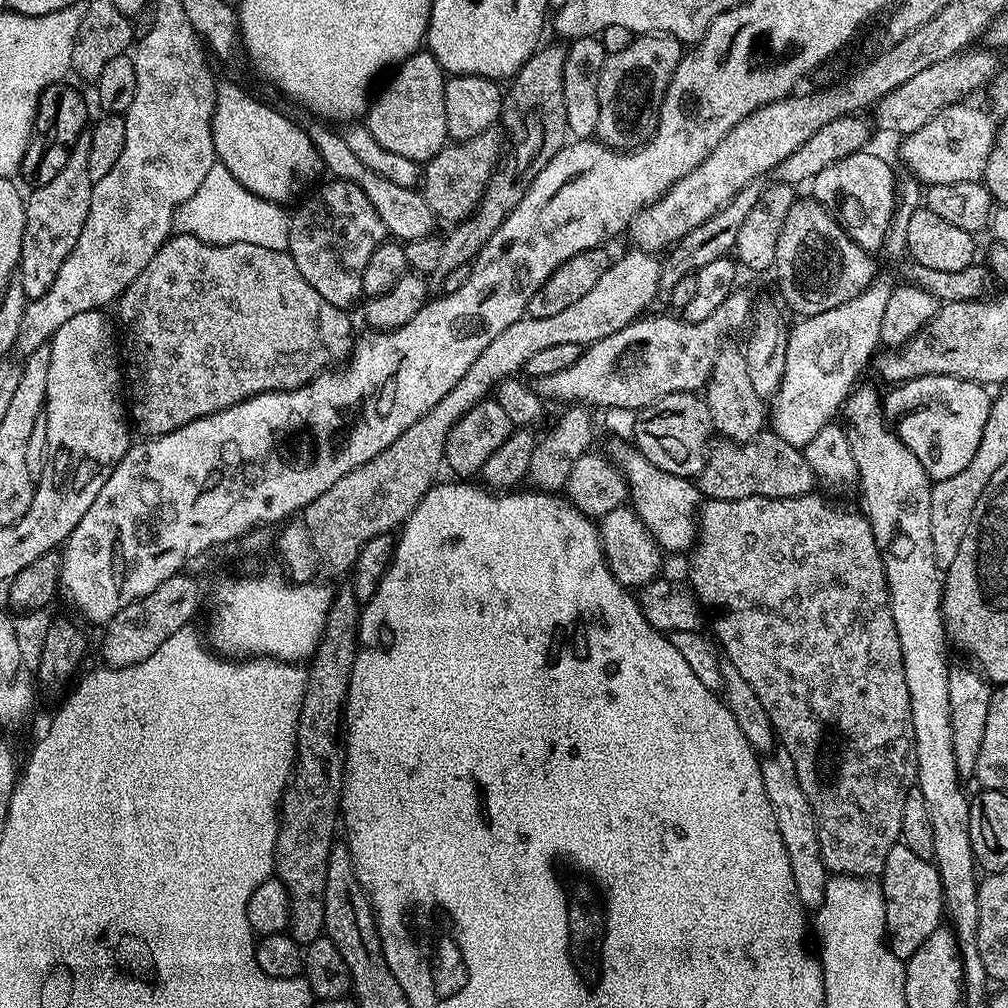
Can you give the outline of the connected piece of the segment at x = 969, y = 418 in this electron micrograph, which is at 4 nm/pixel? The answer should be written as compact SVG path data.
M920 376L913 380L901 383L893 387L889 396L883 397L884 416L888 420L888 425L896 433L896 437L902 441L922 462L926 474L934 482L954 478L954 474L962 474L966 466L970 463L970 458L974 458L974 450L978 450L978 442L982 442L982 429L986 426L986 414L990 414L990 406L993 397L988 396L989 389L982 384L975 384L972 381L963 381L962 378L948 376Z

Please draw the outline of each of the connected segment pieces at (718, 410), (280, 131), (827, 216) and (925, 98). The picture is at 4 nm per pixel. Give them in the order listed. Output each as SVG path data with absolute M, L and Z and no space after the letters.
M722 350L716 356L714 366L710 370L710 378L702 392L708 403L713 429L720 432L725 441L744 444L752 440L766 428L766 404L754 390L746 371L746 358L743 351L728 352Z
M234 82L217 83L211 133L217 161L226 166L242 186L268 201L286 204L286 201L292 199L316 174L323 173L324 167L319 152L313 145L307 129L302 126L300 128L292 119L252 96Z
M815 198L797 199L794 206L790 206L790 214L786 214L786 222L782 222L782 234L778 234L778 248L776 250L776 284L780 287L780 296L793 308L797 317L803 318L822 314L822 310L834 310L834 306L842 306L842 302L850 302L866 286L870 286L878 275L878 269L872 259L873 253L865 248L859 248L844 231L839 220L819 204Z
M969 47L955 56L926 67L926 70L915 74L914 78L907 79L902 85L882 96L874 105L877 126L884 132L897 132L897 137L903 138L926 126L926 122L930 122L930 118L934 118L934 114L938 114L943 108L967 101L968 95L979 88L980 91L987 89L998 71L997 53L987 47L978 47Z

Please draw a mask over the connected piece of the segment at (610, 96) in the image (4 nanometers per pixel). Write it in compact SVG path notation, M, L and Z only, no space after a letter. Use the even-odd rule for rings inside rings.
M663 34L637 35L626 46L626 50L608 54L601 68L601 77L598 78L595 139L617 150L631 150L645 144L658 126L660 103L681 55L680 41Z

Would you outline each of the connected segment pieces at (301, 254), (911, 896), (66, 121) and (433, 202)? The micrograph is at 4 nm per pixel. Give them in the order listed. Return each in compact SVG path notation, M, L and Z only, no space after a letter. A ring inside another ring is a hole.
M335 178L327 182L329 184L322 185L296 213L291 213L290 242L286 251L294 258L298 274L302 274L302 278L306 278L306 282L310 282L310 286L314 286L314 290L318 290L318 294L326 298L326 302L348 310L356 296L358 297L360 275L362 270L366 270L366 262L370 262L370 254L374 254L374 250L385 243L388 231L378 210L374 210L374 202L366 198L366 194L357 184Z
M897 842L890 850L890 854L886 854L882 891L886 906L888 949L900 960L907 962L930 938L930 934L942 927L946 909L940 875L932 860L918 858L914 850L910 850L903 842Z
M68 82L51 84L40 96L36 124L32 128L32 138L20 163L19 175L25 176L32 186L50 182L50 178L54 178L54 174L58 174L58 170L66 166L66 158L72 145L78 137L85 135L89 124L88 104L84 101L83 94L78 89L71 88Z
M499 127L487 128L482 130L482 134L469 140L449 143L433 160L423 165L422 191L426 202L430 202L430 210L434 210L441 221L465 220L478 206L484 188L488 185L492 173L496 171L502 156L500 136L502 140Z

